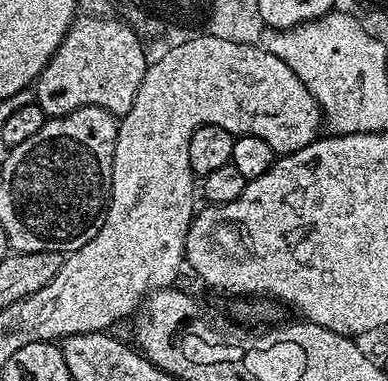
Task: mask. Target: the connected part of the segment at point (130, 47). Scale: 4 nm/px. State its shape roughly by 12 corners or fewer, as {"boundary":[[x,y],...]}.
{"boundary":[[74,17],[35,83],[49,118],[135,104],[147,57],[116,17]]}

